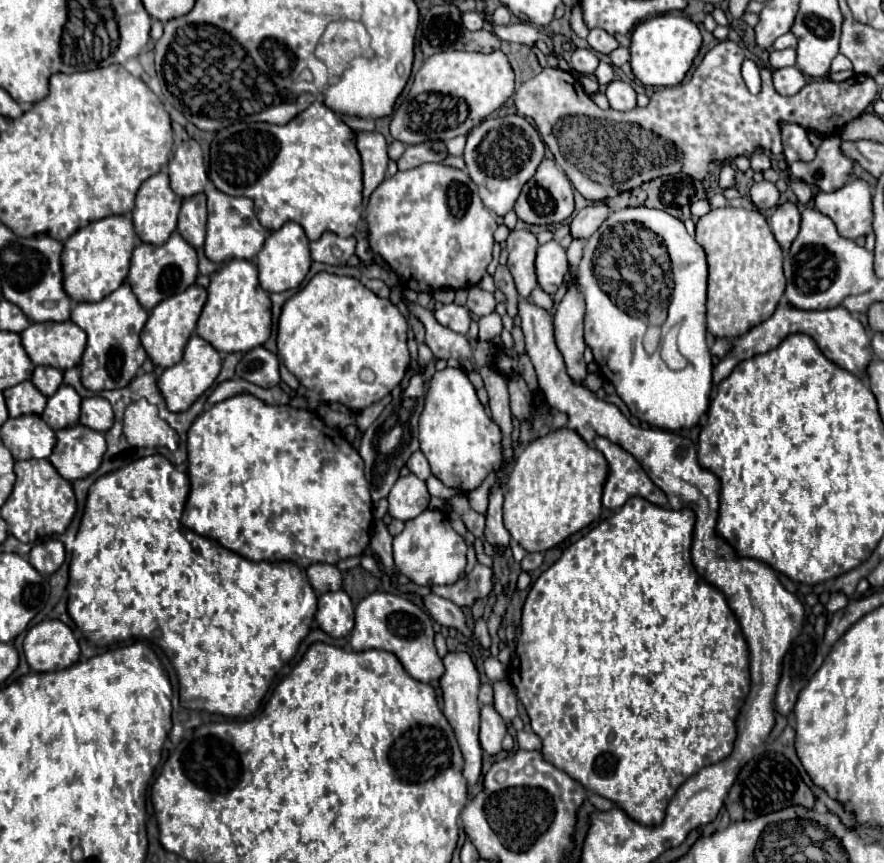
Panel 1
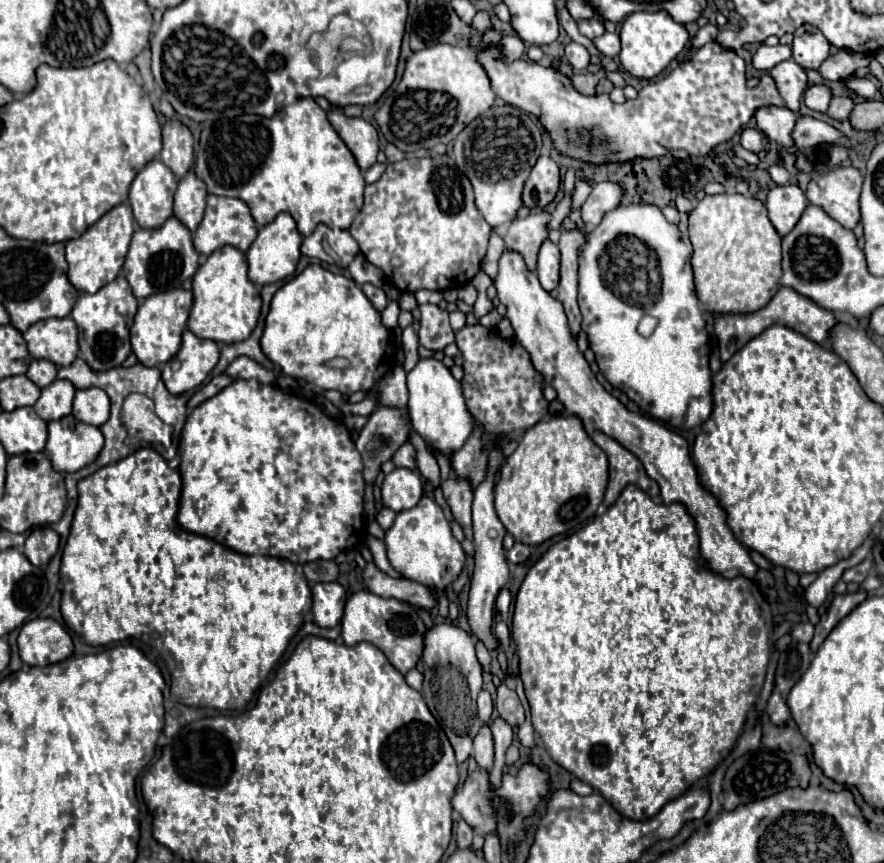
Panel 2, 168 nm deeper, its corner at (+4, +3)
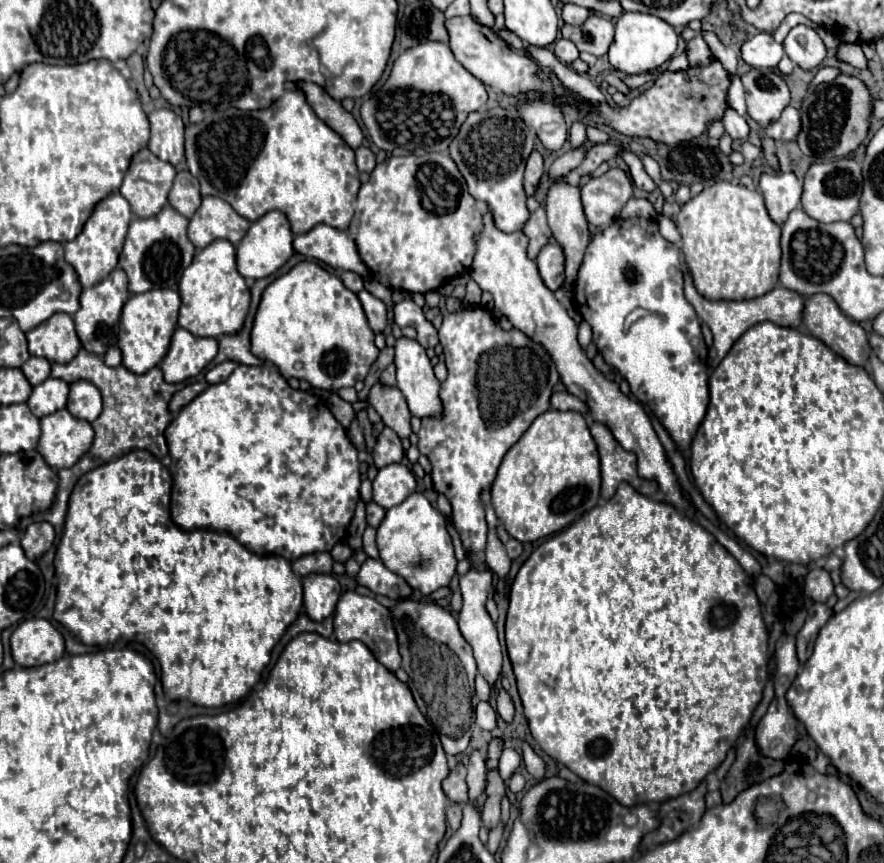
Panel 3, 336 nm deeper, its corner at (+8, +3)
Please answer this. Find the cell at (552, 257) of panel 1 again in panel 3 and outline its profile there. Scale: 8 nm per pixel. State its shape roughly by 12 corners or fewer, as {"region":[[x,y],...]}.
{"region":[[543,246],[537,266],[549,290],[563,286],[563,248]]}

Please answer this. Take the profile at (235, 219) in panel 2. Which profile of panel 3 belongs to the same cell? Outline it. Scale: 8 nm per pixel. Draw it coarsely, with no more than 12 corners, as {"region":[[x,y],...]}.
{"region":[[203,196],[189,220],[189,240],[205,248],[237,244],[249,228],[225,200]]}

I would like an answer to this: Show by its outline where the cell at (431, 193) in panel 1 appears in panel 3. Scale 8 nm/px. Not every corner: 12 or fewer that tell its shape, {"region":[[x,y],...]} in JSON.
{"region":[[447,154],[391,156],[347,228],[371,276],[469,272],[481,210]]}

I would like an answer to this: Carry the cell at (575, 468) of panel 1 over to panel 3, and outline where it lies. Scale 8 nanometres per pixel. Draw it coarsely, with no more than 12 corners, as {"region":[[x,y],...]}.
{"region":[[547,410],[505,454],[491,504],[515,540],[597,506],[585,418]]}

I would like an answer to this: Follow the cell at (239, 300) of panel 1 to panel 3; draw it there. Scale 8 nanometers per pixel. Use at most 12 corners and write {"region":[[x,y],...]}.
{"region":[[213,240],[179,280],[179,326],[239,332],[251,296],[233,244]]}

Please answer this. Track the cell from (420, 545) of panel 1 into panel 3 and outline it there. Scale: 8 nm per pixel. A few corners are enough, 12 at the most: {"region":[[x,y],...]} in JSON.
{"region":[[419,492],[377,528],[381,562],[423,596],[457,560],[445,518]]}

